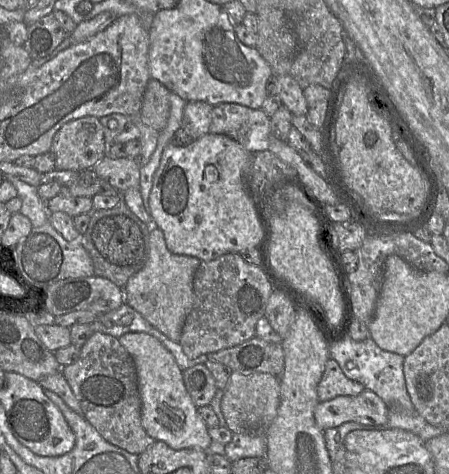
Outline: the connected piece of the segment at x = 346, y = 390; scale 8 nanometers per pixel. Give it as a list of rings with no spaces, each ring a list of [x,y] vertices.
[[[334,359],[326,362],[325,370],[317,387],[319,401],[328,401],[337,396],[356,396],[365,387],[345,376]]]

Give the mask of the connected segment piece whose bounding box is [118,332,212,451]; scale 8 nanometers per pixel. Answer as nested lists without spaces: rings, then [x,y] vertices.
[[[126,333],[118,340],[134,361],[141,399],[141,423],[145,432],[174,450],[194,448],[207,451],[212,444],[208,427],[186,390],[183,371],[174,356],[158,339],[147,333]]]

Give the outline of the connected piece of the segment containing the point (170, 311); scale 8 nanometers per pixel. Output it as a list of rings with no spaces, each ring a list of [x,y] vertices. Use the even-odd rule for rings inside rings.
[[[160,228],[150,231],[149,245],[150,254],[145,266],[128,279],[123,288],[125,303],[171,341],[179,343],[184,322],[193,308],[194,275],[201,261],[196,257],[171,253]]]

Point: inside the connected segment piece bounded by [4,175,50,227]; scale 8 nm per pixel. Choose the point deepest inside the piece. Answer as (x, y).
(33, 207)

